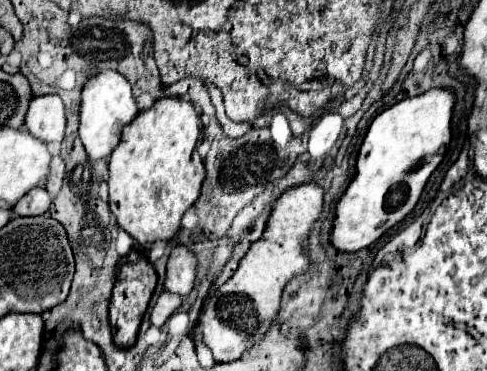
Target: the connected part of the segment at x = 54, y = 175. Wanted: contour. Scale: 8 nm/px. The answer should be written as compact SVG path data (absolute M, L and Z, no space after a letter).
M55 155L51 159L51 169L49 169L49 175L47 175L47 181L45 181L45 189L51 193L51 197L55 197L63 185L63 177L65 177L65 163L59 155Z

